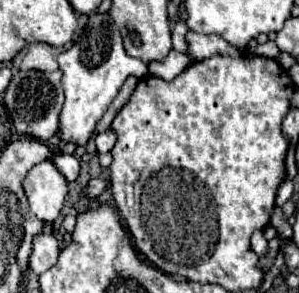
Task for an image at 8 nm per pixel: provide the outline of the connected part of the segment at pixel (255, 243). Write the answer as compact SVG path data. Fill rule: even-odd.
M255 231L251 235L251 247L257 255L263 255L263 251L267 251L267 239L263 237L263 231Z

